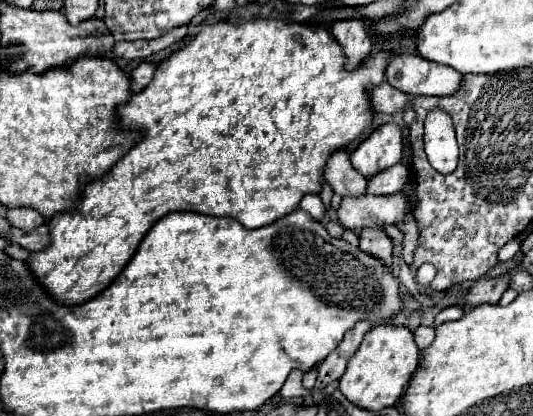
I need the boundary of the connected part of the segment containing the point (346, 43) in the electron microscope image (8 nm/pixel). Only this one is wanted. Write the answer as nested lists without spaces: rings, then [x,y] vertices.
[[[338,21],[332,27],[332,35],[346,55],[346,71],[358,69],[370,57],[374,41],[362,21]]]

